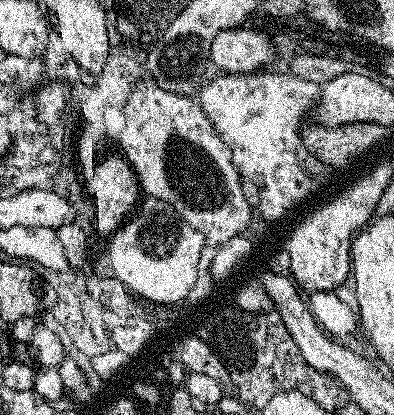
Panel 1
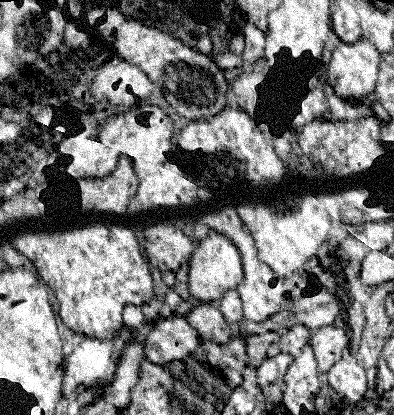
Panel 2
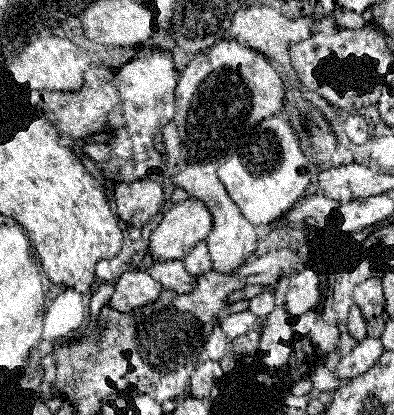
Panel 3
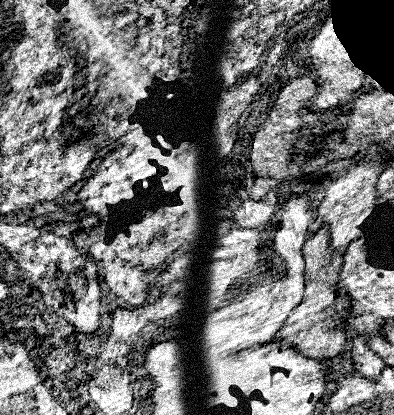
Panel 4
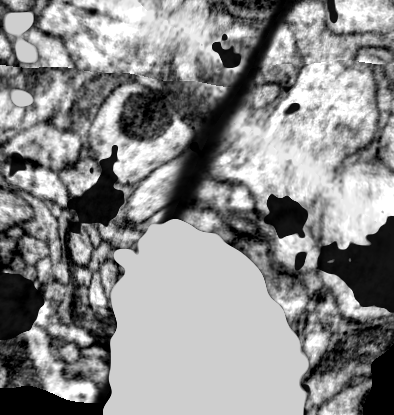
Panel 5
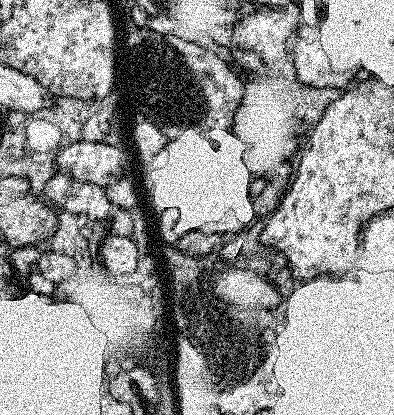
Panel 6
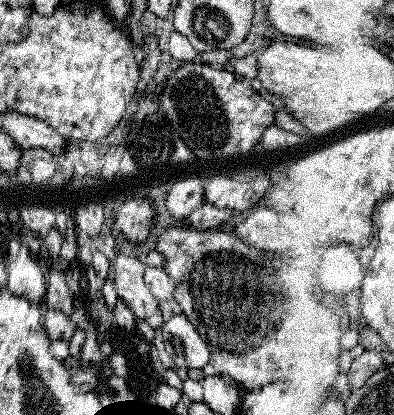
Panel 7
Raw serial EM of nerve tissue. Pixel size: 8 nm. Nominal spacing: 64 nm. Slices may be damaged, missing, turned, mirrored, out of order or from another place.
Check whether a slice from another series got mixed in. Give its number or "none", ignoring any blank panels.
4

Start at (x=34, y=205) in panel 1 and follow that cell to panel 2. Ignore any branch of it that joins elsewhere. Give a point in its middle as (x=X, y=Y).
(x=343, y=203)

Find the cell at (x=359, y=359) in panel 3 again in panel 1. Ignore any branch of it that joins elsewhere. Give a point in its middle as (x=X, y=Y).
(x=46, y=383)

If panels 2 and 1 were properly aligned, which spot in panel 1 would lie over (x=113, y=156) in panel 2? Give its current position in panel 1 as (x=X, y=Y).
(x=315, y=104)

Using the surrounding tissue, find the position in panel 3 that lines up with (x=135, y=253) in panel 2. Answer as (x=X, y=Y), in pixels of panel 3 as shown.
(x=111, y=215)

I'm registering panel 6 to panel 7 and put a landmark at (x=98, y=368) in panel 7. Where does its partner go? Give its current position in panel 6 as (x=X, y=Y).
(x=131, y=383)

